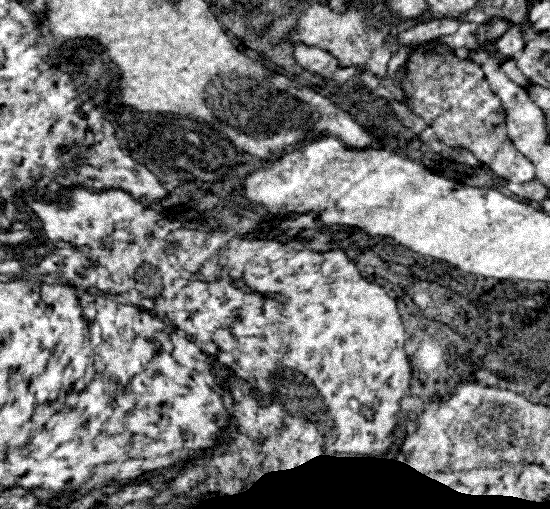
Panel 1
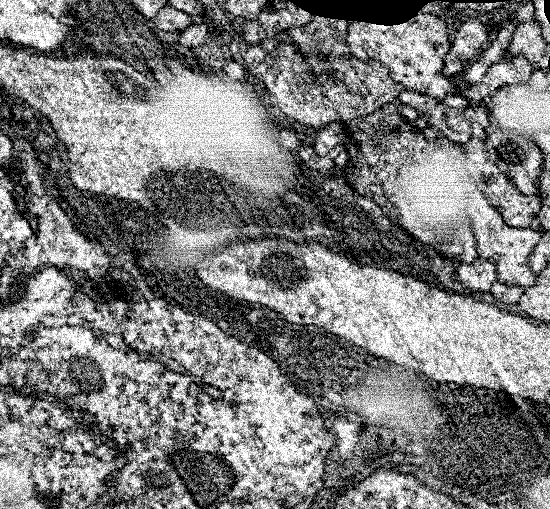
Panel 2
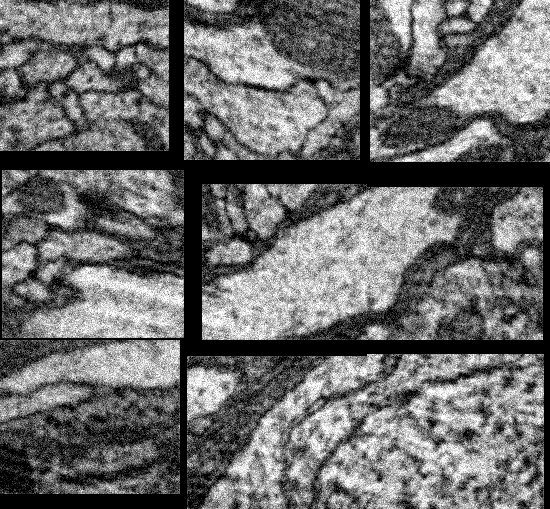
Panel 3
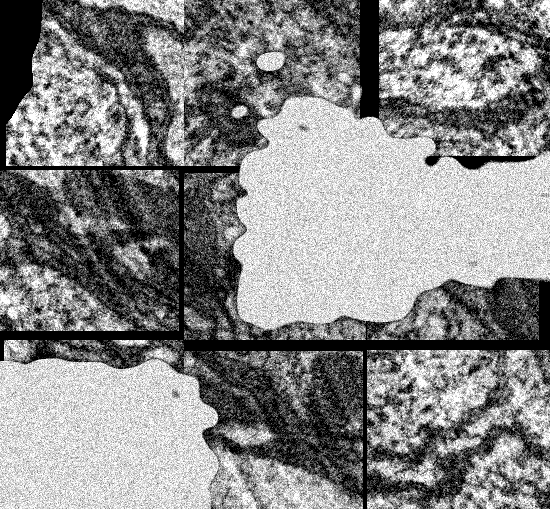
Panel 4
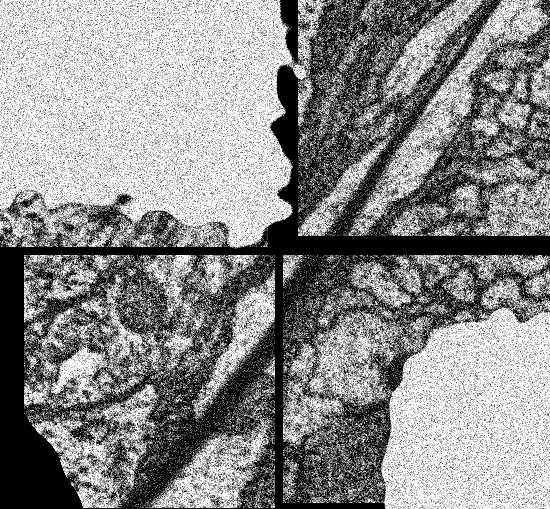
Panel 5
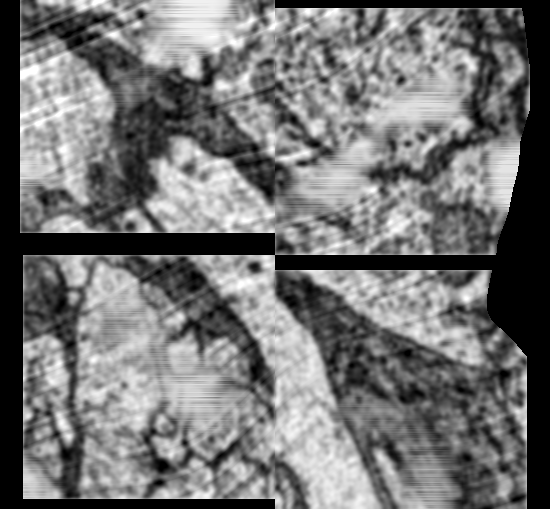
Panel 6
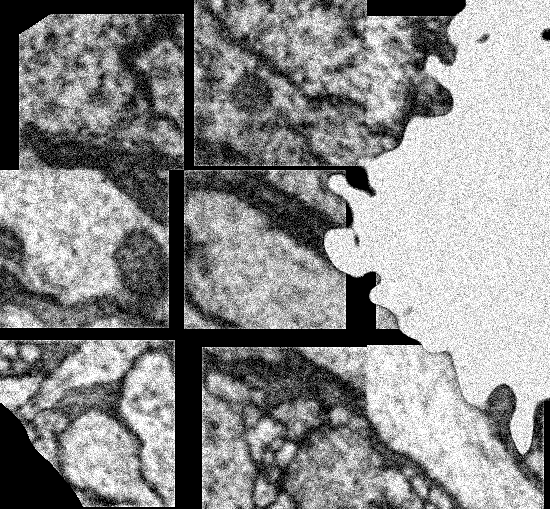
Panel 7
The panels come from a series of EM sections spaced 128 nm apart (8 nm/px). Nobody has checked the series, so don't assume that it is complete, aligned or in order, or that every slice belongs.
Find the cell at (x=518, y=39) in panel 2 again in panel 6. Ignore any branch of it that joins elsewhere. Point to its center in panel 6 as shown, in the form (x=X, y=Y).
(x=118, y=379)

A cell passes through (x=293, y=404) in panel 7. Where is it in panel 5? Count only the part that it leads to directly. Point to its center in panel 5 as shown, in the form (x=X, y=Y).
(x=409, y=226)

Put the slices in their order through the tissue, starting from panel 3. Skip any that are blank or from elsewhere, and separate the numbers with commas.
3, 5, 6, 7, 1, 2, 4

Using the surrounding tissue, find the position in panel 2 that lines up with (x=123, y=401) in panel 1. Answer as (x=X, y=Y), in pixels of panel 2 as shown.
(x=38, y=477)

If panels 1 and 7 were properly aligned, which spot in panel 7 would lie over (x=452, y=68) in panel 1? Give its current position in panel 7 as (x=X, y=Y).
(x=313, y=502)

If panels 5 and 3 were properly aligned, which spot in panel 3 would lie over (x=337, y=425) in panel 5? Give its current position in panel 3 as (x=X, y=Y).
(x=328, y=74)

